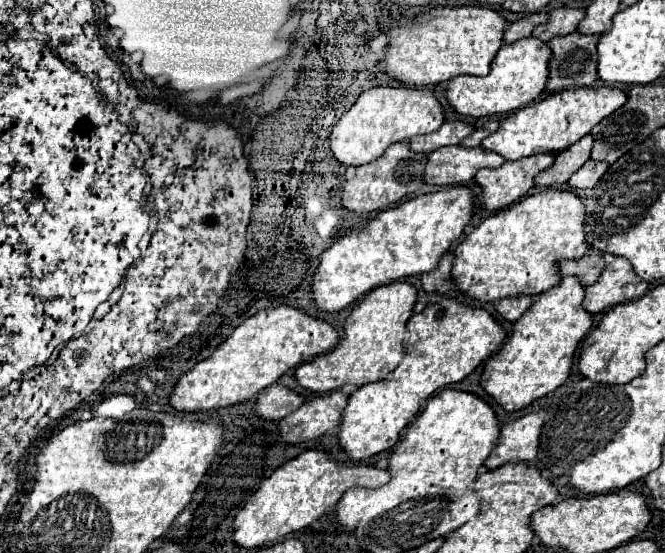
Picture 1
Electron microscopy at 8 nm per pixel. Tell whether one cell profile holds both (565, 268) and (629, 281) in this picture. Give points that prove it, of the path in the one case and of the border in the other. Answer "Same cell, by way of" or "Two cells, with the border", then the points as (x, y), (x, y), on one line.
Two cells, with the border (586, 286), (590, 286), (594, 283), (597, 283), (600, 280), (600, 277), (602, 276), (604, 269), (607, 266)

